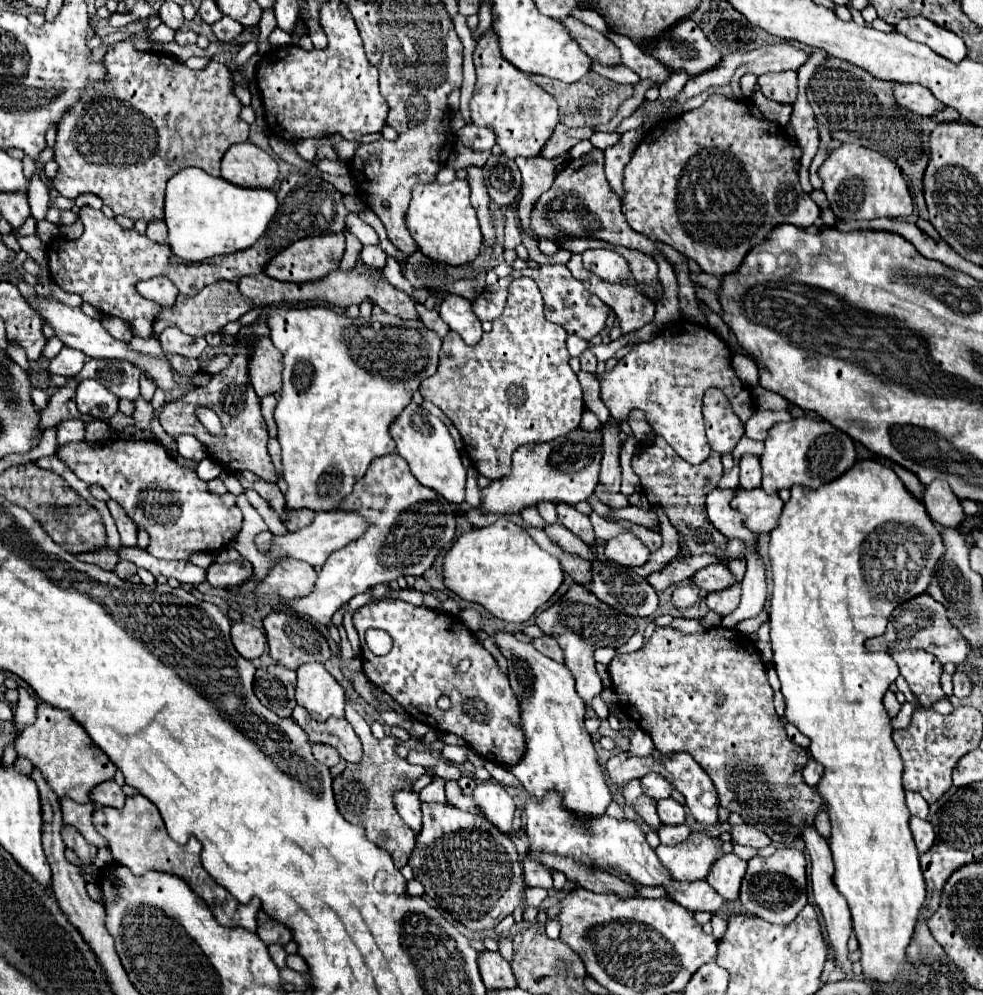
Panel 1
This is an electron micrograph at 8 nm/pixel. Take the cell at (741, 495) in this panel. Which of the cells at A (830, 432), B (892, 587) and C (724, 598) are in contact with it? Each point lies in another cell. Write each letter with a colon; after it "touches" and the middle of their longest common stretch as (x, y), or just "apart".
A: touches (768, 492)
B: touches (778, 518)
C: apart

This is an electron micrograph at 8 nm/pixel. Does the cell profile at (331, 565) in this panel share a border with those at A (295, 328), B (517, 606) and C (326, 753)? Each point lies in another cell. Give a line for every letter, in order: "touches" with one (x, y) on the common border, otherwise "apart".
A: touches (363, 475)
B: touches (450, 544)
C: apart

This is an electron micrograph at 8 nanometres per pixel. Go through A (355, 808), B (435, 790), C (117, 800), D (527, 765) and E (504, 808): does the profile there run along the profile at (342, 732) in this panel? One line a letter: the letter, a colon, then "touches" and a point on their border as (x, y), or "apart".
A: touches (359, 740)
B: apart
C: apart
D: apart
E: apart

